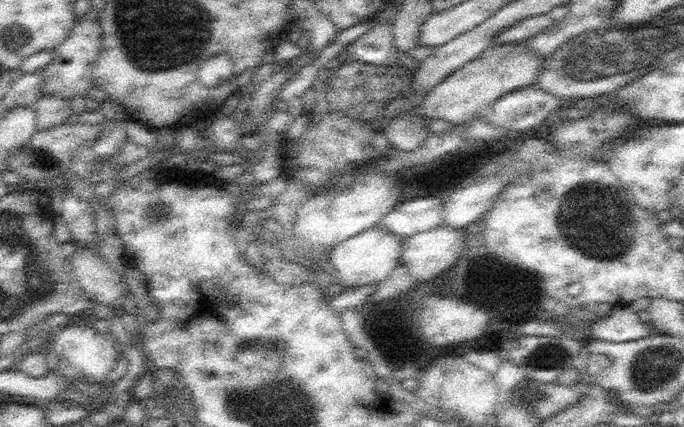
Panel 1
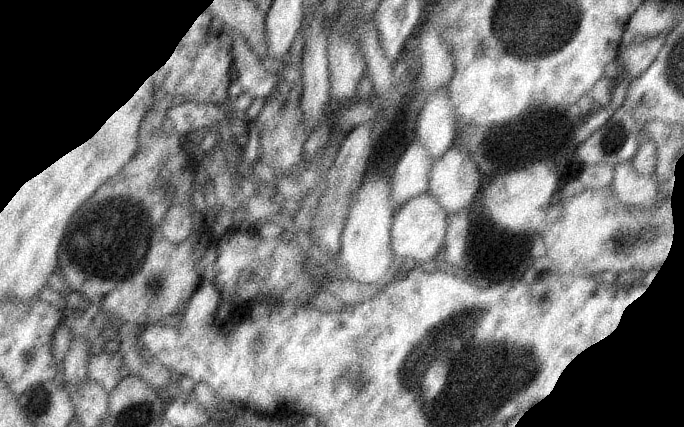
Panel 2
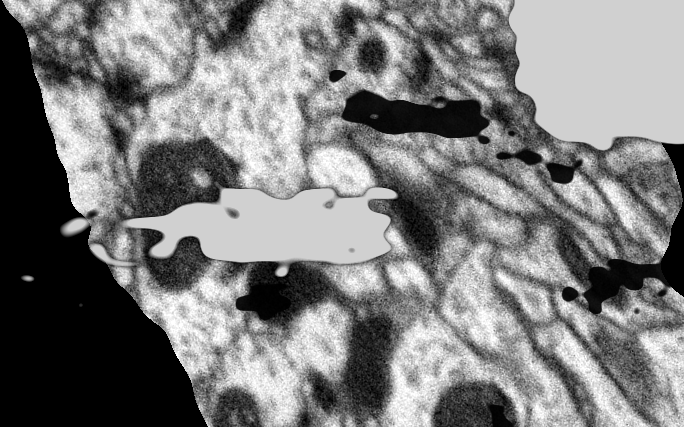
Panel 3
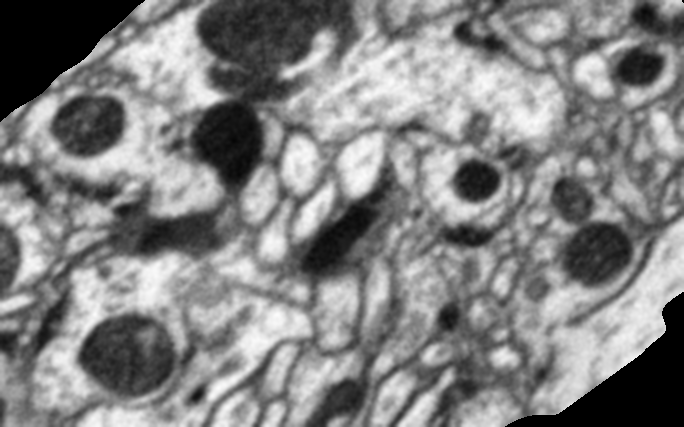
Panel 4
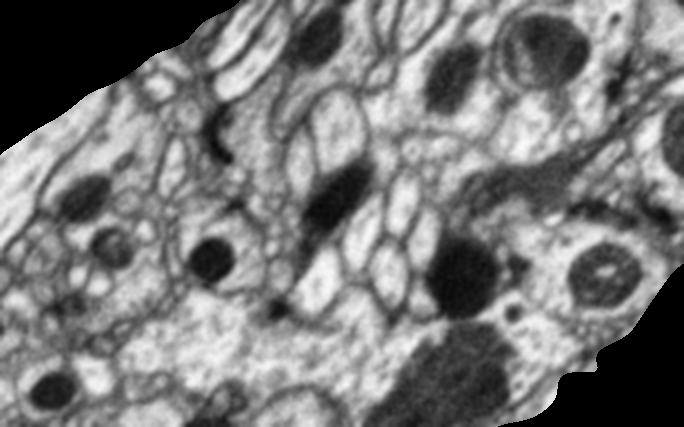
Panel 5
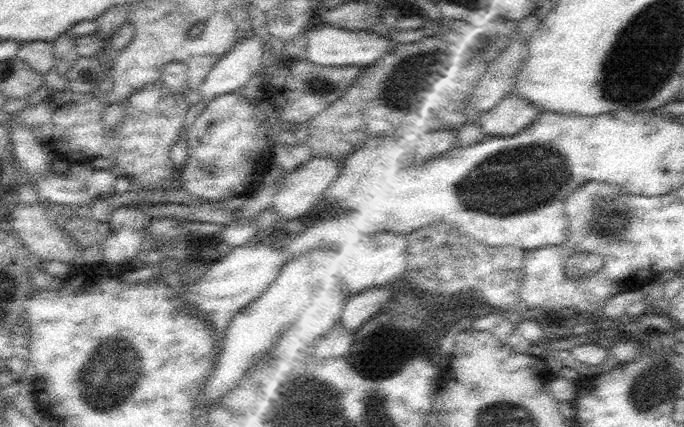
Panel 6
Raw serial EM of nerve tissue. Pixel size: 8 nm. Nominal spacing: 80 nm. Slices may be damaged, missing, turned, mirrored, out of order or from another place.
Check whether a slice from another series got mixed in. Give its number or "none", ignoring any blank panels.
none

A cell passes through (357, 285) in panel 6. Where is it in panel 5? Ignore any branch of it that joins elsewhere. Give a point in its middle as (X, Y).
(406, 197)

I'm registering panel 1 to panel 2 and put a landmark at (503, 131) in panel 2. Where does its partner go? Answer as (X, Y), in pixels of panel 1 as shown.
(489, 267)

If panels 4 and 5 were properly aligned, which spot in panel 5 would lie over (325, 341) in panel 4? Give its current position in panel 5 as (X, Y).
(347, 85)

